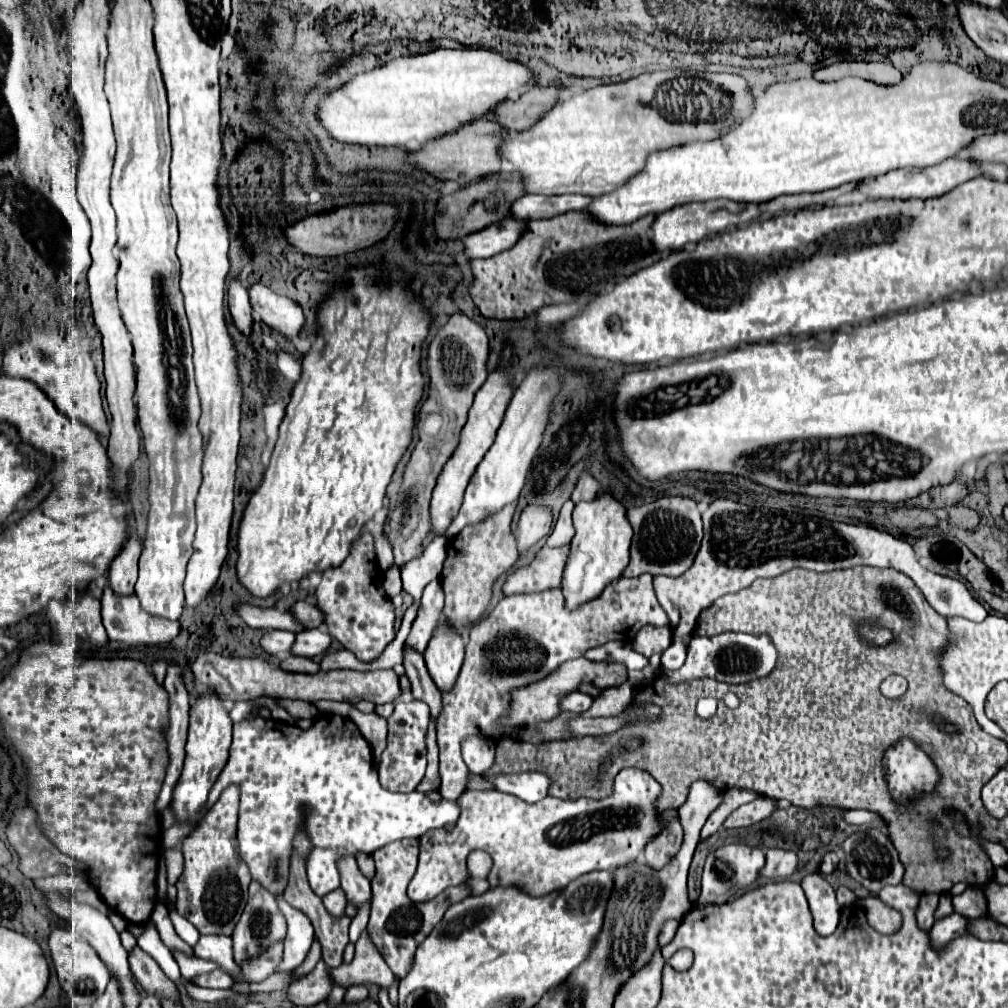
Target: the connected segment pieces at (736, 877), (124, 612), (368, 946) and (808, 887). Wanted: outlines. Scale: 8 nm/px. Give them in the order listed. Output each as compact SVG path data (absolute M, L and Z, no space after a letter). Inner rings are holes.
M727 843L715 851L711 851L707 855L705 867L703 867L703 887L701 887L701 897L695 903L697 907L705 907L705 905L723 905L729 901L729 897L733 893L737 893L737 889L751 885L757 875L759 869L765 865L765 853L759 847L751 847L751 845L743 845L743 843Z
M105 573L105 589L103 589L103 597L101 597L101 605L103 605L103 625L107 629L109 639L119 641L127 647L135 647L135 645L157 645L157 643L169 643L173 637L179 635L179 623L177 621L169 621L165 617L159 615L151 615L147 613L137 595L123 595L117 597L107 581L107 573Z
M363 929L361 937L357 939L357 949L355 949L353 961L341 963L339 967L329 969L329 977L333 983L343 985L343 987L351 987L351 985L359 985L359 983L375 983L379 987L383 987L383 985L389 987L395 979L395 975L387 967L387 963L383 961L381 953L377 951L375 943L367 935L367 929Z
M819 873L805 875L801 887L815 919L815 931L819 935L831 935L839 923L839 905L835 901L833 887Z

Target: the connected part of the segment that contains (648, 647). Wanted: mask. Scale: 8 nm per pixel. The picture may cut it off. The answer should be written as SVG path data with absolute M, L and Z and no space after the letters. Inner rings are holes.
M643 625L643 629L639 629L637 637L633 639L633 649L643 653L645 657L651 657L653 653L663 653L671 643L671 627L665 625L663 627Z

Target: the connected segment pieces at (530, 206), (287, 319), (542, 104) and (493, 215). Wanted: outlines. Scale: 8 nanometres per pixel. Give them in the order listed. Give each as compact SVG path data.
M525 195L513 205L513 217L519 219L545 219L553 215L563 215L567 211L581 211L591 203L593 197L587 195Z
M253 283L249 287L249 299L253 303L255 315L267 323L271 329L283 333L289 339L295 339L303 327L303 311L289 297L273 293L263 283Z
M535 85L515 101L505 101L497 107L495 115L509 131L525 131L539 121L561 97L561 87Z
M501 171L501 173L495 173L481 181L473 181L453 195L443 195L437 205L437 219L435 219L437 237L461 239L461 237L467 237L475 231L489 227L491 223L499 223L505 217L509 217L511 205L523 195L525 195L523 177L519 171L509 171L509 173Z

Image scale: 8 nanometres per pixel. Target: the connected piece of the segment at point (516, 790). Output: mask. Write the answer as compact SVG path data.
M519 773L519 775L509 775L509 777L491 777L491 781L497 791L505 791L511 795L517 795L519 799L527 803L541 801L547 797L547 789L551 785L551 779L543 773Z

